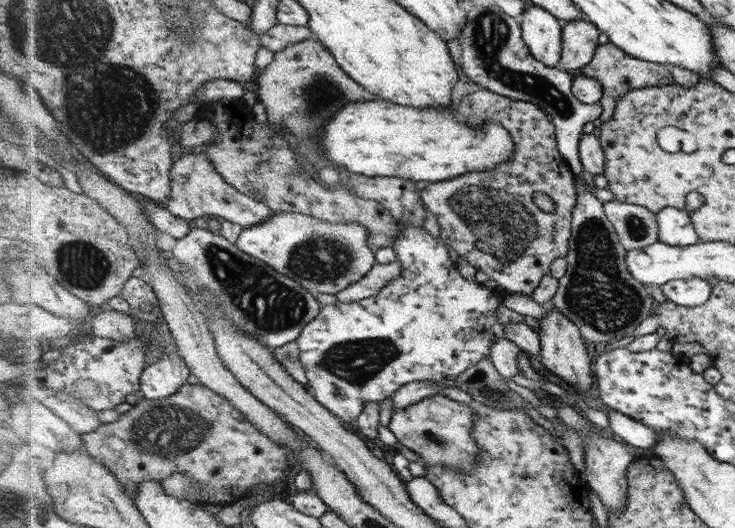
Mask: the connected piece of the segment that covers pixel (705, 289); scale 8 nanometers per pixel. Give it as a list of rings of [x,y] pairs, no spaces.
[[[703,278],[676,279],[661,285],[662,294],[678,306],[700,306],[712,296],[714,282]]]

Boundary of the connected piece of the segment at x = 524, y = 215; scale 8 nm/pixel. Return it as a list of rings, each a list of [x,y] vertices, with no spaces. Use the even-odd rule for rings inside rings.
[[[488,90],[468,94],[460,100],[455,115],[458,122],[468,123],[470,128],[480,130],[486,122],[498,122],[506,128],[515,142],[515,156],[505,160],[492,170],[483,170],[480,174],[464,174],[450,180],[428,183],[421,191],[422,202],[436,216],[440,227],[443,244],[456,250],[471,264],[484,272],[486,279],[496,280],[499,289],[505,293],[529,295],[541,284],[541,278],[549,273],[550,264],[556,258],[564,258],[569,252],[569,238],[572,236],[572,214],[576,205],[574,178],[568,168],[568,161],[563,157],[557,145],[554,124],[542,109],[530,102],[510,99]],[[541,192],[552,199],[556,207],[554,212],[544,212],[534,204],[532,195]]]

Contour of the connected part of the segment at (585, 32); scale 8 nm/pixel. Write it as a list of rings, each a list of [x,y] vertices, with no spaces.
[[[585,17],[568,21],[564,28],[564,45],[560,69],[566,72],[572,68],[583,68],[596,56],[598,29]]]

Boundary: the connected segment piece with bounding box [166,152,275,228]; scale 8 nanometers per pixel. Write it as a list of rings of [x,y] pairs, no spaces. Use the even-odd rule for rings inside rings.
[[[192,153],[184,155],[174,163],[172,169],[172,198],[167,202],[168,210],[176,216],[193,222],[195,218],[216,217],[225,219],[244,228],[258,226],[273,217],[274,210],[265,202],[258,202],[246,196],[229,183],[216,166],[214,161],[206,154]]]

